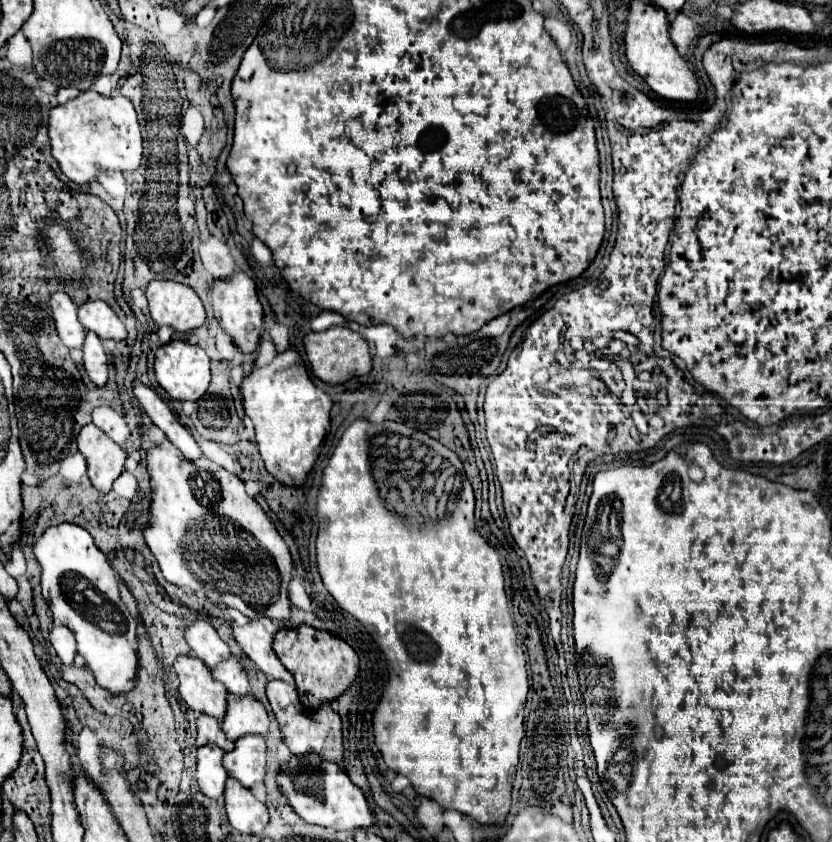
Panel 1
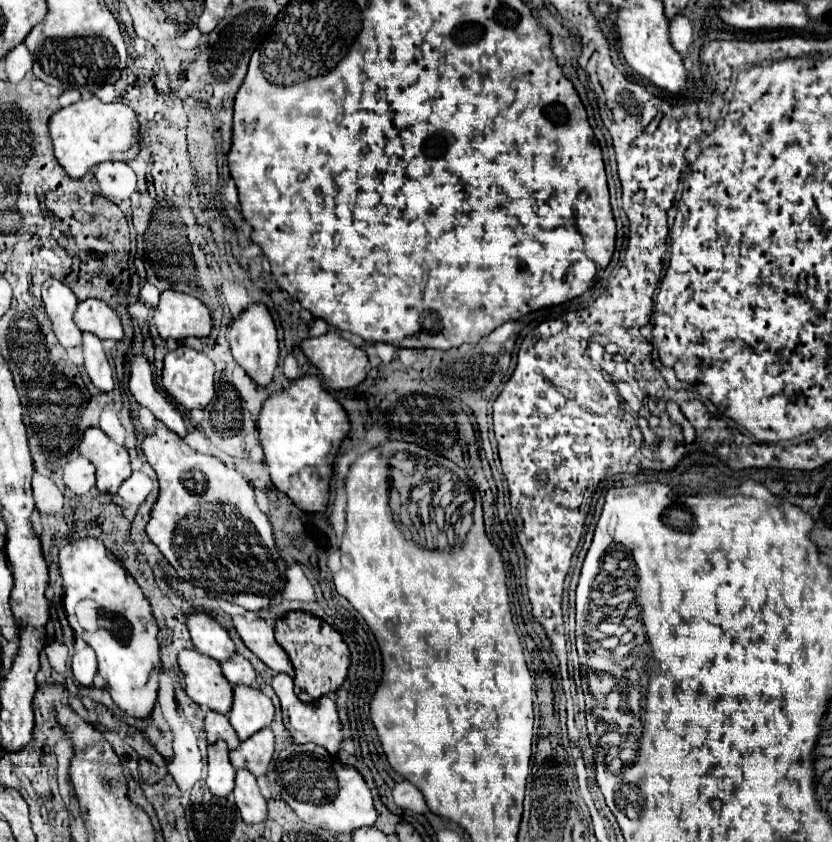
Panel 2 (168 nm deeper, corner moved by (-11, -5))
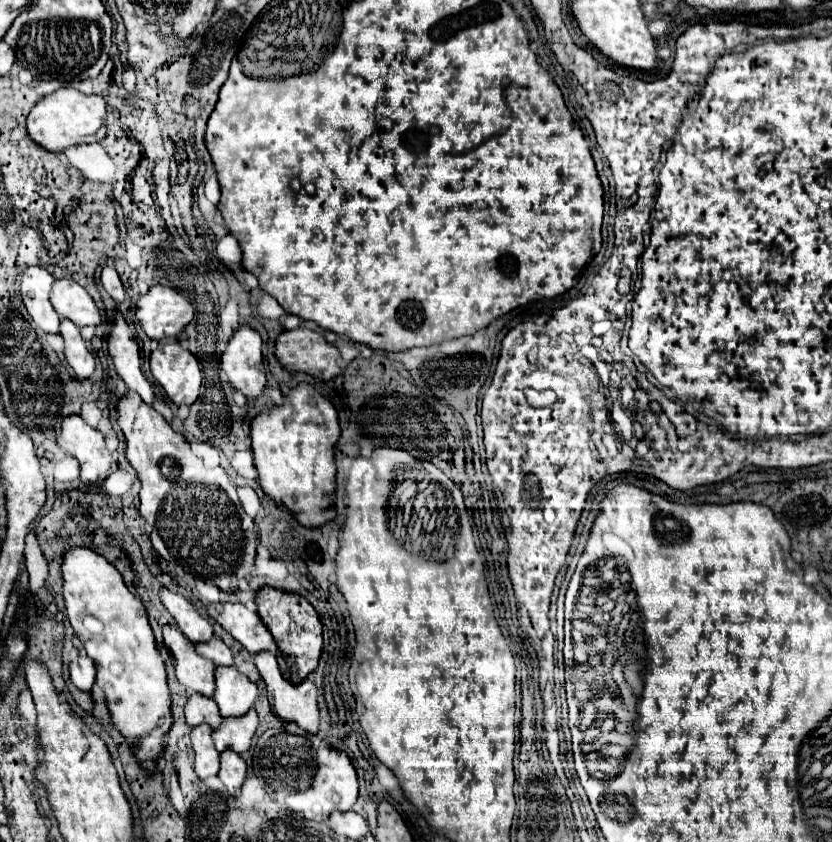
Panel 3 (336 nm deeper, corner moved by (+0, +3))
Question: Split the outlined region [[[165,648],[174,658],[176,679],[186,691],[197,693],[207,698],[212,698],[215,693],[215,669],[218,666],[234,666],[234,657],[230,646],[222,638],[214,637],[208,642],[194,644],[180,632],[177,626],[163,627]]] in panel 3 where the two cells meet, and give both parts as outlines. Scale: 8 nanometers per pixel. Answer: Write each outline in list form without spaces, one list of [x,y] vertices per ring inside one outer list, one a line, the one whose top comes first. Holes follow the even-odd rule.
[[[177,626],[163,627],[165,648],[174,658],[176,679],[186,691],[212,698],[215,693],[213,661],[199,655],[195,644],[180,632]]]
[[[214,637],[208,642],[195,644],[199,655],[213,661],[218,666],[234,666],[234,657],[230,646],[222,638]]]

